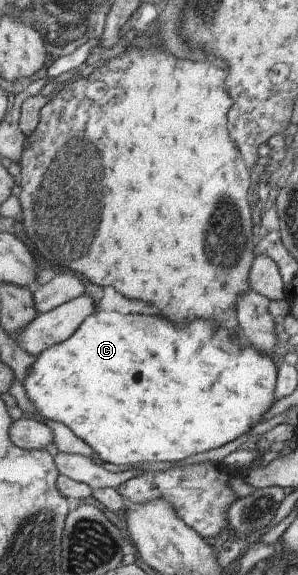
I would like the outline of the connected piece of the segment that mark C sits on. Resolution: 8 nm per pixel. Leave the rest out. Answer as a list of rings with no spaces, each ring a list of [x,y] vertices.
[[[100,311],[97,312],[95,315],[92,315],[81,327],[78,329],[78,332],[67,341],[60,343],[59,345],[50,347],[47,351],[44,351],[37,359],[37,363],[30,368],[30,372],[25,380],[25,389],[26,394],[29,399],[34,403],[34,406],[39,410],[39,413],[46,418],[47,421],[53,420],[62,424],[65,424],[67,427],[70,427],[72,431],[78,435],[81,439],[84,439],[89,445],[94,447],[94,450],[99,454],[99,456],[104,460],[104,463],[107,463],[109,466],[117,466],[117,467],[126,467],[128,465],[136,466],[137,464],[142,463],[174,463],[175,461],[182,461],[183,459],[189,459],[193,456],[196,456],[198,453],[204,453],[213,449],[217,449],[220,447],[224,447],[224,445],[228,445],[228,443],[232,443],[236,441],[239,437],[242,437],[245,433],[248,433],[250,429],[256,426],[260,419],[264,417],[264,413],[268,413],[272,407],[274,407],[274,403],[277,402],[276,397],[274,397],[274,393],[276,393],[276,383],[278,383],[278,373],[279,368],[276,365],[276,361],[270,358],[267,354],[263,353],[263,350],[260,350],[258,346],[255,345],[254,342],[250,342],[247,337],[243,335],[240,339],[243,341],[242,344],[236,342],[236,353],[232,355],[232,349],[228,351],[228,349],[224,349],[224,343],[220,343],[220,341],[226,341],[228,339],[228,335],[216,335],[216,325],[212,325],[212,323],[208,323],[208,321],[196,321],[194,325],[190,325],[190,327],[186,327],[186,329],[178,329],[172,321],[164,321],[162,317],[156,317],[156,315],[122,315],[122,313],[116,313],[110,311]]]

